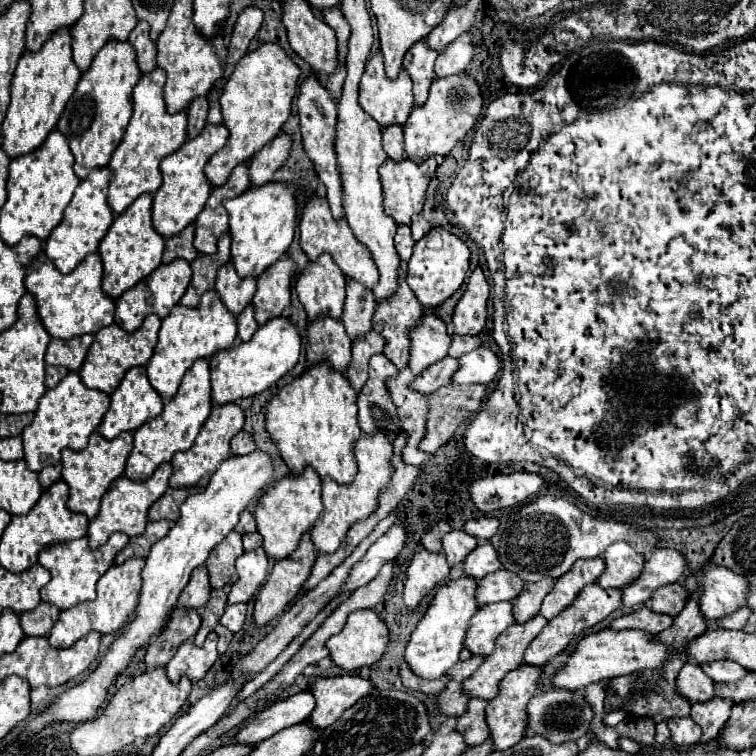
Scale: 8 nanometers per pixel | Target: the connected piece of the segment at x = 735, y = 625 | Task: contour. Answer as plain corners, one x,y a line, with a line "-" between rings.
740,609
740,613
734,613
734,615
728,615
728,619
720,621
720,623
712,623
708,621
708,627
726,627
726,629
744,629
746,621
750,619
750,613
744,609

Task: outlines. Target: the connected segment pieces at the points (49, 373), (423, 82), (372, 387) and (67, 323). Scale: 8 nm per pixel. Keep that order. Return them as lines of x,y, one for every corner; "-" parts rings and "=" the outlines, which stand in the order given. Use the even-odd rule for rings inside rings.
46,367
46,387
52,389
54,385
58,385
58,381
62,381
62,377
68,373
66,367
=
426,39
416,41
404,57
404,69
410,73
410,77
414,81
416,105
422,105
428,97
428,89
434,79
436,57
438,57
438,53
434,53
434,49
426,49
=
374,355
368,373
370,377
358,393
358,425
368,437
374,433
398,435
398,413
394,413
394,403
386,393
386,377
394,377
398,369
390,365
386,355
=
40,251
26,273
26,289
36,297
38,315
46,331
56,339
72,339
78,335
92,333
96,335
102,327
112,325
114,321
114,299
104,293
102,287
102,259
100,253
86,257
72,273
60,273
46,253

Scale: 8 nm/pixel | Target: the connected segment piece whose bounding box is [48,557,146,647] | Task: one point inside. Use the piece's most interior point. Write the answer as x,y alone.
119,588

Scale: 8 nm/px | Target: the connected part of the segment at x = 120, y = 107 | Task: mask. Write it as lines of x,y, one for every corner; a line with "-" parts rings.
110,39
94,57
88,71
82,73
78,87
66,105
56,129
60,129
74,153
74,173
84,179
94,167
108,165
114,149
122,141
124,129
132,117
132,89
142,73
134,65
134,49
128,41

